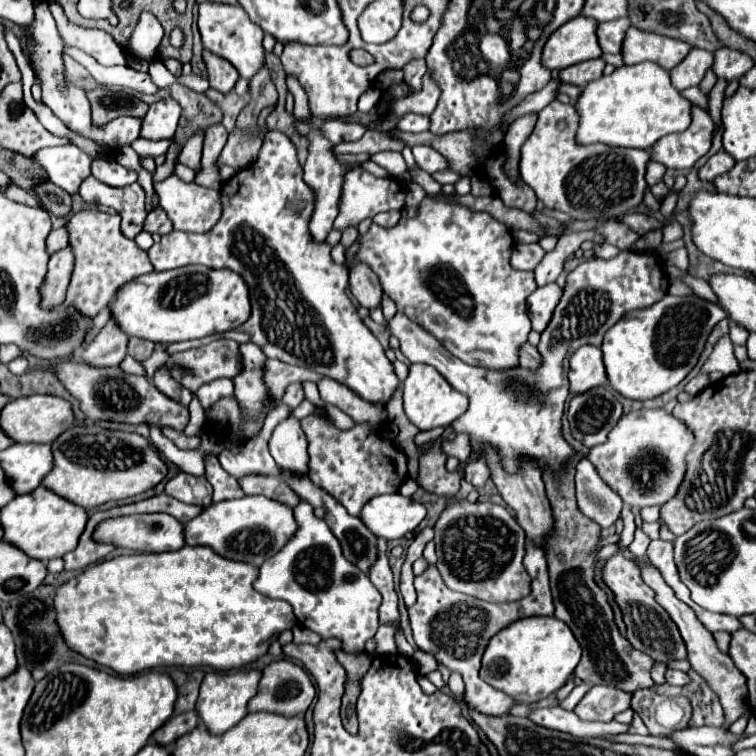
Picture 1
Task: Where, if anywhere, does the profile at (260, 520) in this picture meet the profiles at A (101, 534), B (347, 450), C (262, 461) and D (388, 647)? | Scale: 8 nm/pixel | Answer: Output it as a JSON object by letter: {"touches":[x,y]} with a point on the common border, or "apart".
{"A":{"touches":[184,534]},"B":"apart","C":"apart","D":"apart"}

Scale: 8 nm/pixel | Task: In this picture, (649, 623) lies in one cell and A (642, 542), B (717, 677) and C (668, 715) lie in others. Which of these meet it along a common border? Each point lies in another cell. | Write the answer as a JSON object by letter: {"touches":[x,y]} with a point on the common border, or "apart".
{"A":{"touches":[633,536]},"B":{"touches":[662,607]},"C":"apart"}

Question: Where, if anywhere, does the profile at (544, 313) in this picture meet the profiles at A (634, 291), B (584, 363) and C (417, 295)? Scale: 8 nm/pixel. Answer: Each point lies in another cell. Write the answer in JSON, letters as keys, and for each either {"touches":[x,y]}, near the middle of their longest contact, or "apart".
{"A":{"touches":[552,311]},"B":"apart","C":{"touches":[527,308]}}

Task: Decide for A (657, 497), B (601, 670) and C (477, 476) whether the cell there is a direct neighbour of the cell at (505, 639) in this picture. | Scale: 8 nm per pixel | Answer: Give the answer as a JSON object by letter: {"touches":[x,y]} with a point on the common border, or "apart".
{"A":"apart","B":{"touches":[575,639]},"C":"apart"}

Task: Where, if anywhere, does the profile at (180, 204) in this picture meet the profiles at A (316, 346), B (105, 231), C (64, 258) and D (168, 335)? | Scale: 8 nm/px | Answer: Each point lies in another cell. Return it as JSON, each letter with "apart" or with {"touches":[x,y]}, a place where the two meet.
{"A":{"touches":[212,227]},"B":"apart","C":"apart","D":"apart"}

